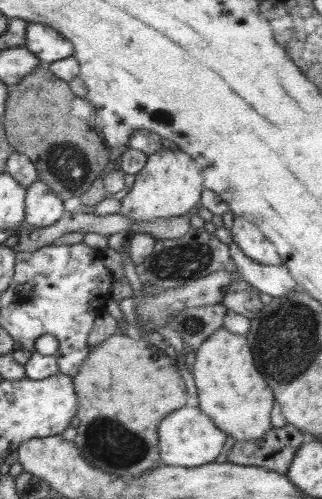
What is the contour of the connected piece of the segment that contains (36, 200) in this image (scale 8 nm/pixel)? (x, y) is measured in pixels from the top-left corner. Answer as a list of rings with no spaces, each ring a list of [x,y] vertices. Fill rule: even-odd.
[[[40,181],[26,188],[24,221],[35,228],[50,227],[65,213],[64,202]]]

